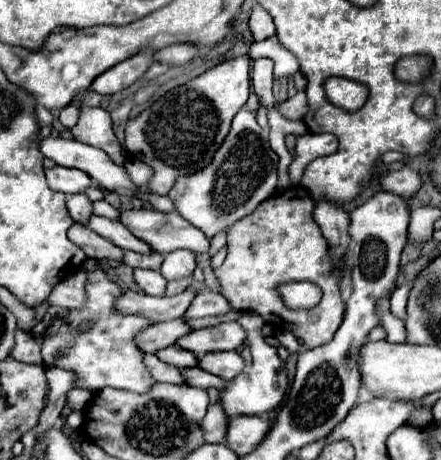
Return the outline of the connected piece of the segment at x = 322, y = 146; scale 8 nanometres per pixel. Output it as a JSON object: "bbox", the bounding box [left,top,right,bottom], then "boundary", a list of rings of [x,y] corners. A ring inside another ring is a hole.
{"bbox":[291,133,337,185],"boundary":[[[305,133],[305,135],[301,135],[297,139],[297,147],[295,147],[297,157],[291,163],[291,181],[293,181],[293,185],[299,185],[301,173],[303,173],[307,163],[311,163],[317,157],[335,153],[335,143],[337,143],[335,135],[329,135],[329,133],[321,133],[321,135]]]}

